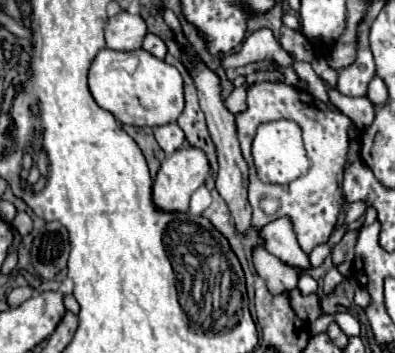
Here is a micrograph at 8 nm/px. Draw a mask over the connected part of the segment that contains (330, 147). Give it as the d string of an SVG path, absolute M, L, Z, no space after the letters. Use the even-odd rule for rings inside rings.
M260 82L252 84L248 88L248 98L246 98L246 110L236 114L236 124L238 124L238 140L242 148L242 156L248 164L248 202L252 206L252 228L262 230L270 218L258 208L258 202L264 194L278 196L282 200L282 208L276 216L288 216L294 228L294 234L298 238L300 248L310 254L314 246L322 244L328 240L330 232L336 226L338 214L342 210L342 174L346 166L346 154L348 154L348 128L350 128L350 118L344 114L336 114L328 110L328 106L320 100L316 100L312 94L306 90L298 90L292 86L286 86L282 82L272 84L272 82ZM274 120L292 120L302 128L302 138L304 146L308 152L308 158L312 162L310 172L304 174L302 178L290 182L290 184L264 184L258 180L250 146L254 140L254 134L260 124L264 122L274 122Z

